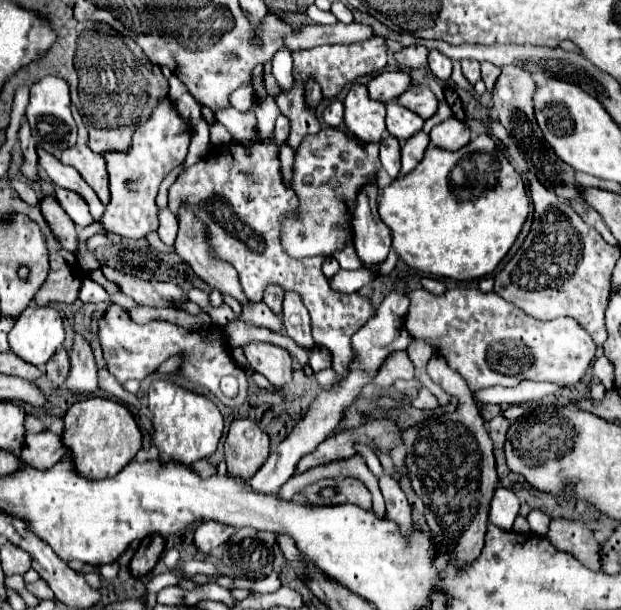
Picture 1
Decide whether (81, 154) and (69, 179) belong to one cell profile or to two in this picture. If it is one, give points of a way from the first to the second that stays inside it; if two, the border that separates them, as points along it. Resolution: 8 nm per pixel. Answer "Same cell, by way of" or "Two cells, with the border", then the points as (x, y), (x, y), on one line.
Two cells, with the border (61, 159), (62, 163), (77, 169), (78, 173), (82, 175), (82, 179), (88, 183), (91, 190), (95, 191)

